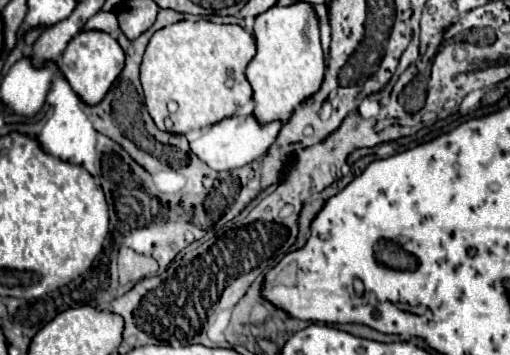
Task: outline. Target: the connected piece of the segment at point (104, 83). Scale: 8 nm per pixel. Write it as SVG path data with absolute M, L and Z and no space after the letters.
M80 32L76 34L76 38L72 38L72 42L68 42L64 54L62 54L62 74L68 80L68 84L72 86L72 90L80 96L80 100L88 106L98 104L106 92L110 90L110 86L114 84L114 80L118 78L118 74L124 68L124 52L120 48L120 44L104 32Z

